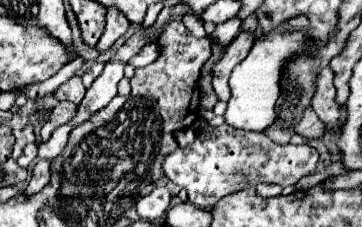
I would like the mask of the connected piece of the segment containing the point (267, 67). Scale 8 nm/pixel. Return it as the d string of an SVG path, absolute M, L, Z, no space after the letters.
M294 18L292 22L288 22L294 30L290 32L272 32L264 38L258 38L258 42L252 46L250 54L236 66L236 70L230 76L230 90L232 90L232 98L228 100L228 108L224 112L224 120L228 126L232 128L242 128L242 130L252 130L252 132L264 132L268 130L274 120L276 120L276 112L274 112L274 104L276 98L280 96L280 74L284 64L294 56L294 54L302 54L304 46L302 40L306 40L306 26L308 26L308 18Z

